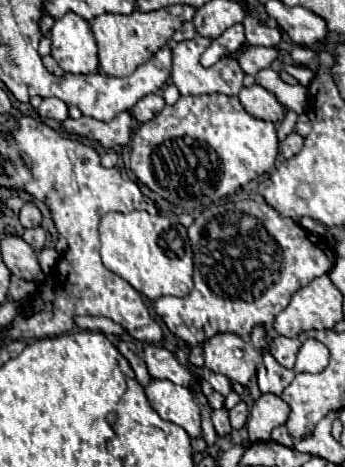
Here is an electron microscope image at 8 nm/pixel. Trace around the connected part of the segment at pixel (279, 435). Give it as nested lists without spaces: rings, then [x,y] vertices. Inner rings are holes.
[[[279,426],[279,428],[275,428],[273,432],[271,432],[271,440],[275,440],[275,442],[279,442],[279,444],[283,444],[283,446],[293,446],[295,444],[295,440],[289,436],[289,432],[287,432],[287,426]]]

